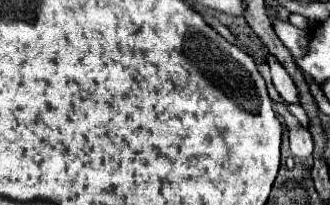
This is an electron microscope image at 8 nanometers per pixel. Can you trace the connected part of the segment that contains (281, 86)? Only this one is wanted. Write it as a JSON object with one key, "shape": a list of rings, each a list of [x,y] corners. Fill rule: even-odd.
{"shape":[[[268,55],[268,63],[272,63],[272,81],[274,81],[274,87],[276,87],[276,91],[280,93],[280,97],[282,97],[286,103],[300,103],[298,87],[294,85],[294,81],[292,81],[292,77],[286,73],[286,69],[284,69],[272,55]]]}

